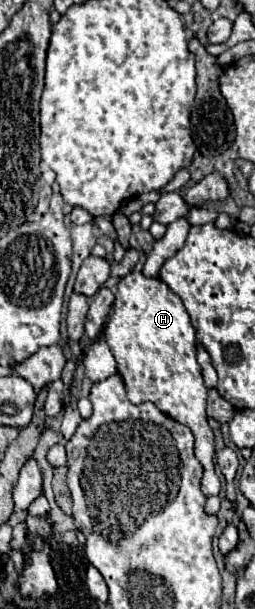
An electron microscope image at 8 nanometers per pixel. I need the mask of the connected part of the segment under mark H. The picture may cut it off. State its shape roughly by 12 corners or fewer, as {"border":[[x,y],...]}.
{"border":[[160,279],[118,283],[104,339],[128,399],[192,429],[220,493],[196,333]]}

